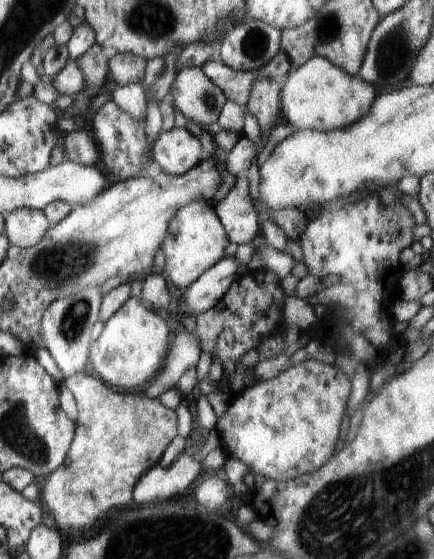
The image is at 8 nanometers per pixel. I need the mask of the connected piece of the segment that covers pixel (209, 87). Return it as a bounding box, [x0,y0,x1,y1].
[169,64,227,129]

